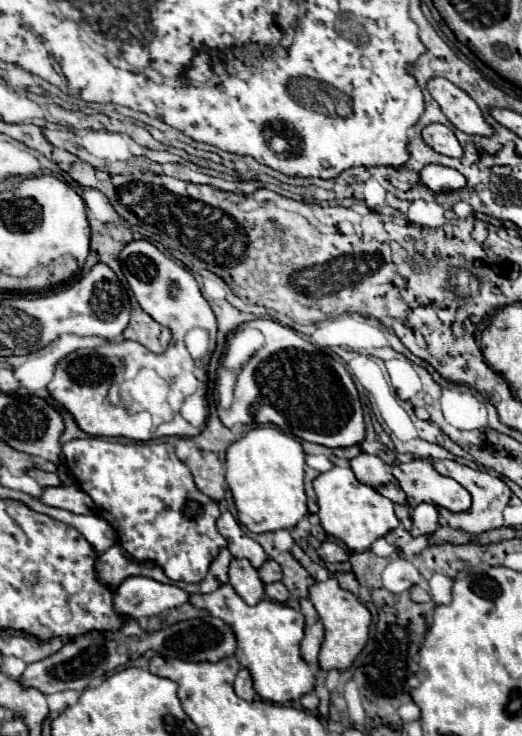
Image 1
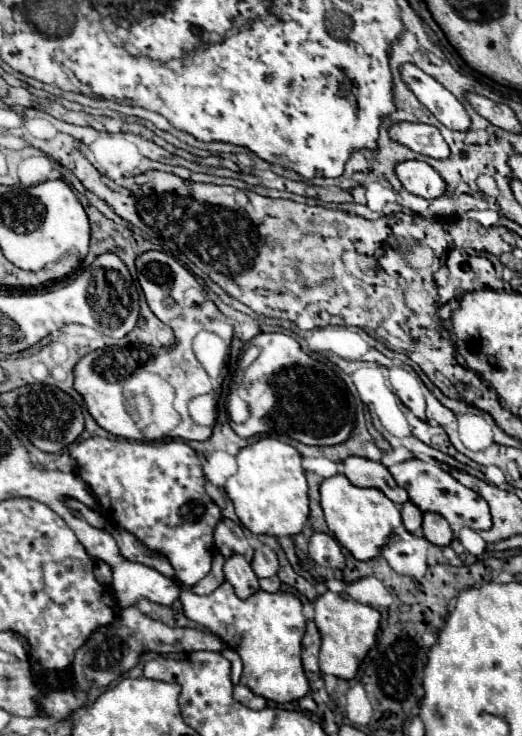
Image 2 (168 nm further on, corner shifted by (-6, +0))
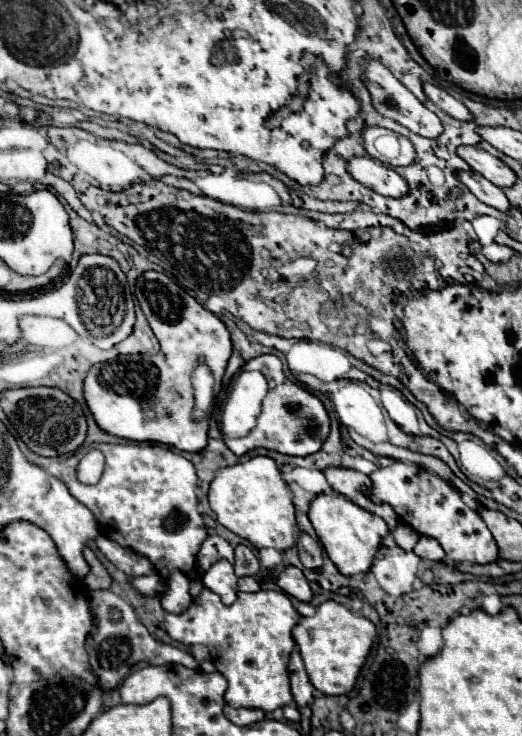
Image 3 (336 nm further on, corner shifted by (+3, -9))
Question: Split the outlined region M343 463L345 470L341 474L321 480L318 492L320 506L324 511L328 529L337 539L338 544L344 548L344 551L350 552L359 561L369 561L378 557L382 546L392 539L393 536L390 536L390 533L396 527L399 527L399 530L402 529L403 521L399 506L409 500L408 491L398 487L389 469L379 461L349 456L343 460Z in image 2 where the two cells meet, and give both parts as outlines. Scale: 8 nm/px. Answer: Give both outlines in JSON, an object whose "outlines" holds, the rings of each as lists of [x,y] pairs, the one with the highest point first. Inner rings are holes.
{"outlines":[[[[349,456],[343,463],[345,470],[342,473],[356,487],[376,488],[397,506],[402,506],[409,500],[408,491],[398,487],[389,469],[379,461]]],[[[343,473],[322,479],[318,496],[331,534],[344,551],[350,552],[359,561],[377,558],[382,546],[392,539],[390,533],[396,527],[402,529],[403,521],[399,506],[376,488],[356,487]]]]}

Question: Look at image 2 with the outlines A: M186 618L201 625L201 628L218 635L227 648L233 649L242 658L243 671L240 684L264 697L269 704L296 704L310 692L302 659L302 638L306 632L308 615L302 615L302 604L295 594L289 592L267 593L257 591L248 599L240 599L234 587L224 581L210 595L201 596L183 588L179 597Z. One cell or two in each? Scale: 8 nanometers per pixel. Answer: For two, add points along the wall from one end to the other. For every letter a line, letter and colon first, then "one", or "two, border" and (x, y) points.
A: one

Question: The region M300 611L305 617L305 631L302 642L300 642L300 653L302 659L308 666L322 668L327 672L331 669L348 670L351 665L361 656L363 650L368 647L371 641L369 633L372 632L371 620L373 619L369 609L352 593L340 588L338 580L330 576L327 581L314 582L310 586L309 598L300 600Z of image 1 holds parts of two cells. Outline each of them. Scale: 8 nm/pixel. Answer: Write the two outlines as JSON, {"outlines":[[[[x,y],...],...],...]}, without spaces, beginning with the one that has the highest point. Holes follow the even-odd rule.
{"outlines":[[[[330,576],[327,581],[314,582],[310,586],[309,600],[318,612],[324,626],[324,641],[320,647],[316,665],[327,672],[331,669],[348,670],[361,656],[363,650],[371,641],[369,633],[372,632],[369,609],[352,593],[340,588],[338,580]]],[[[302,598],[299,604],[300,611],[305,617],[305,631],[300,642],[300,653],[306,664],[314,667],[324,641],[324,626],[309,598]]]]}

